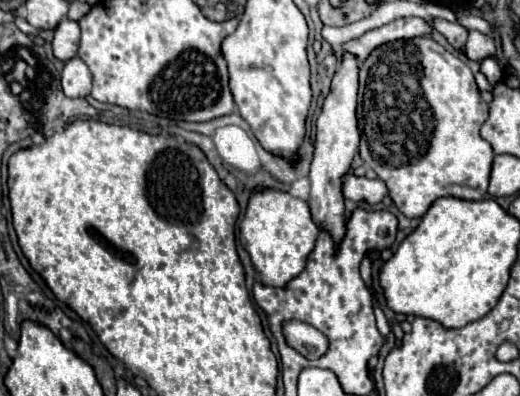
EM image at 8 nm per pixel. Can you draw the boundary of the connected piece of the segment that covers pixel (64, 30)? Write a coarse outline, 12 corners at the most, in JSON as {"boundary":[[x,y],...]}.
{"boundary":[[62,20],[54,32],[52,52],[68,62],[80,44],[78,22]]}

